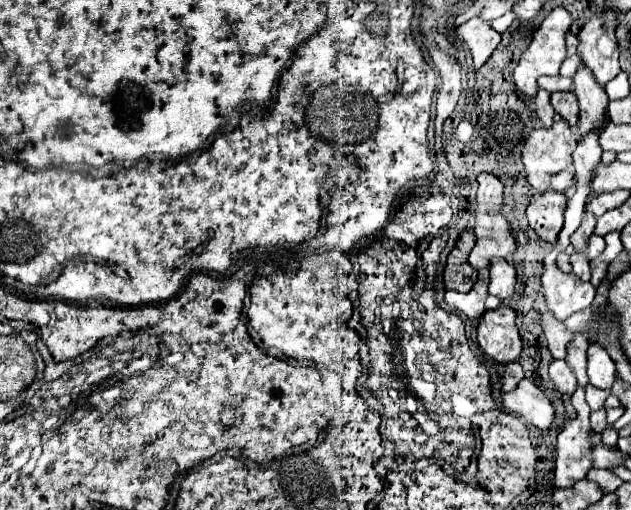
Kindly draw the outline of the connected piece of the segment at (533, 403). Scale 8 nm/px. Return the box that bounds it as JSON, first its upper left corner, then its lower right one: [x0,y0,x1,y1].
[503,379,555,431]

